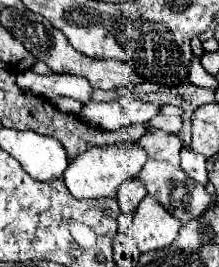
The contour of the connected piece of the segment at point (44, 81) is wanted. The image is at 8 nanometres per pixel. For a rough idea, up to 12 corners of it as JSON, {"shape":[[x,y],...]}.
{"shape":[[35,72],[17,76],[23,92],[47,100],[69,96],[83,106],[93,88],[81,76]]}

